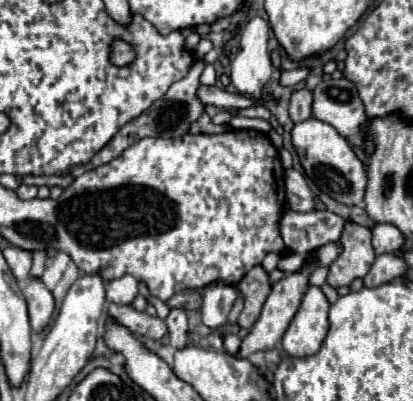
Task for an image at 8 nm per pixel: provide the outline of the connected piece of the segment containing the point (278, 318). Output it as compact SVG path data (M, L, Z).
M307 265L303 271L291 273L291 275L287 275L285 279L281 279L279 283L275 283L275 285L271 287L271 295L267 297L267 301L265 301L265 305L263 305L263 311L261 311L257 323L253 325L253 329L249 331L249 335L243 337L243 341L241 341L241 347L239 347L239 353L237 353L241 359L247 359L247 357L249 357L251 353L255 353L255 351L269 351L269 349L275 349L275 347L277 347L277 343L281 341L285 329L289 327L293 315L297 313L297 309L299 309L299 305L301 305L301 297L303 297L305 291L309 289L307 277L309 277L311 271L313 271L313 265Z

